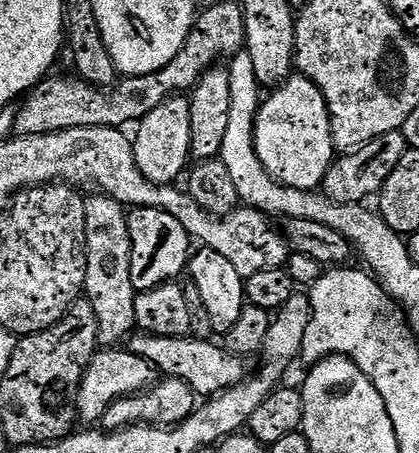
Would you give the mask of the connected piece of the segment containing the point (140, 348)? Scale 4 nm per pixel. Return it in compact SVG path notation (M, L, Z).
M139 332L130 339L129 348L137 356L149 360L149 364L153 364L160 375L179 378L185 384L189 384L189 388L193 388L193 392L197 396L218 396L229 387L244 381L243 366L245 366L245 362L244 359L232 354L222 345L219 347L214 344L214 341L192 336L162 338Z

